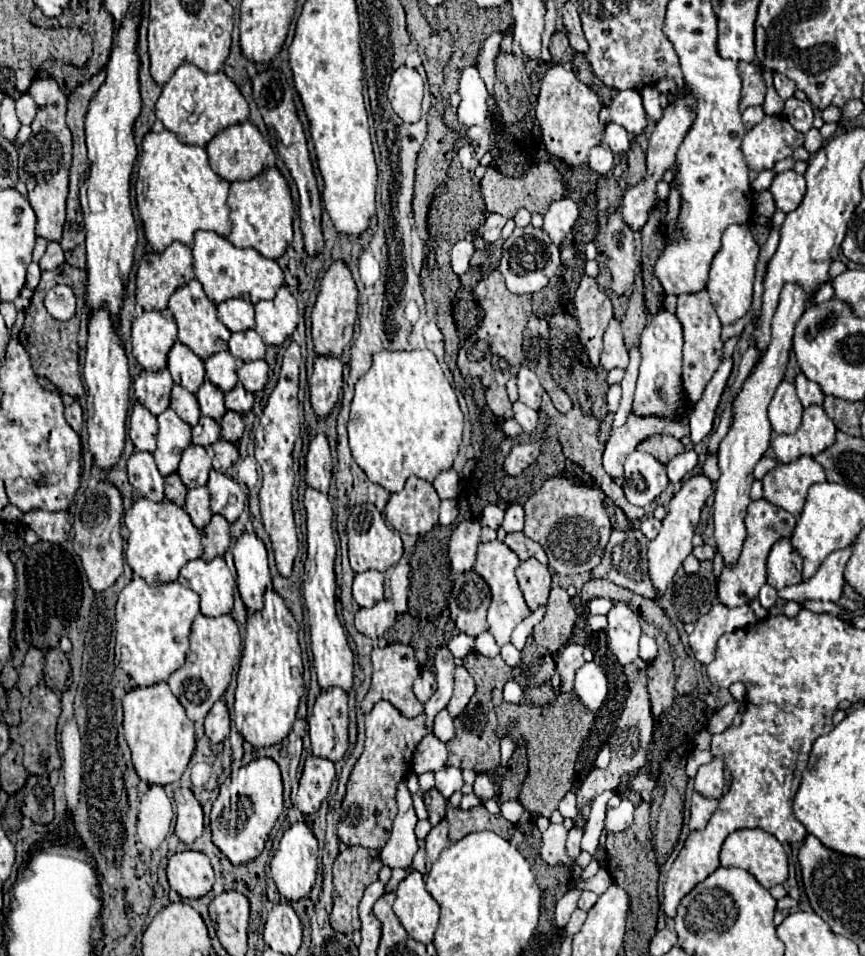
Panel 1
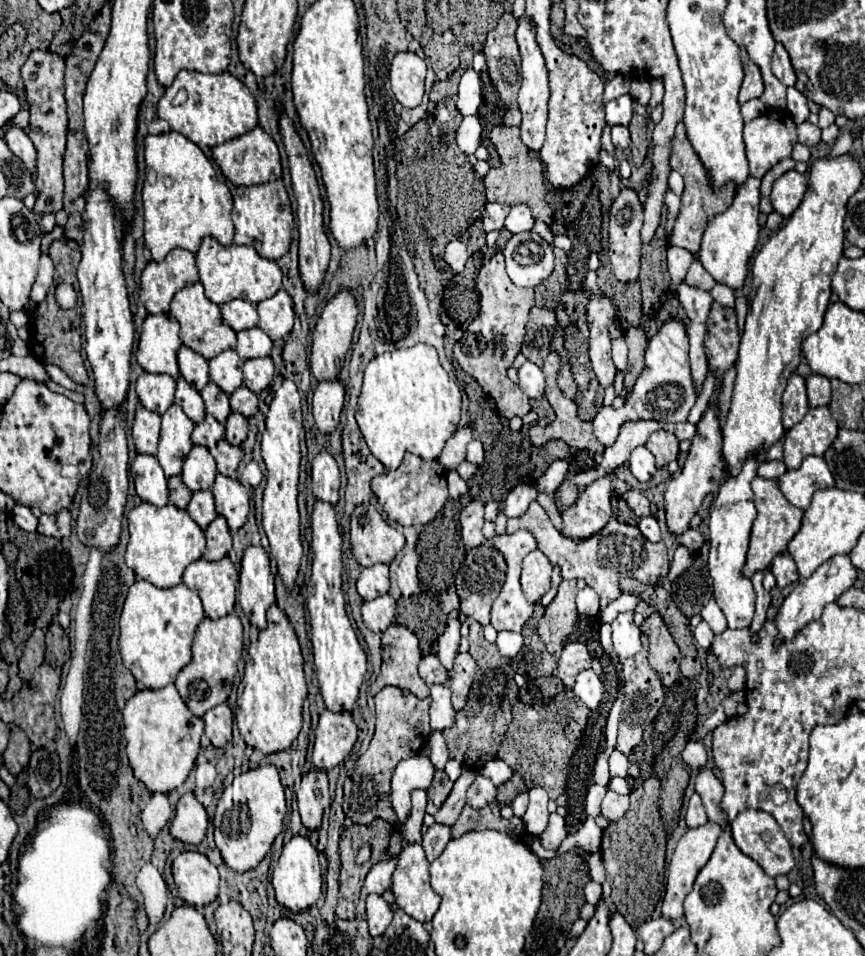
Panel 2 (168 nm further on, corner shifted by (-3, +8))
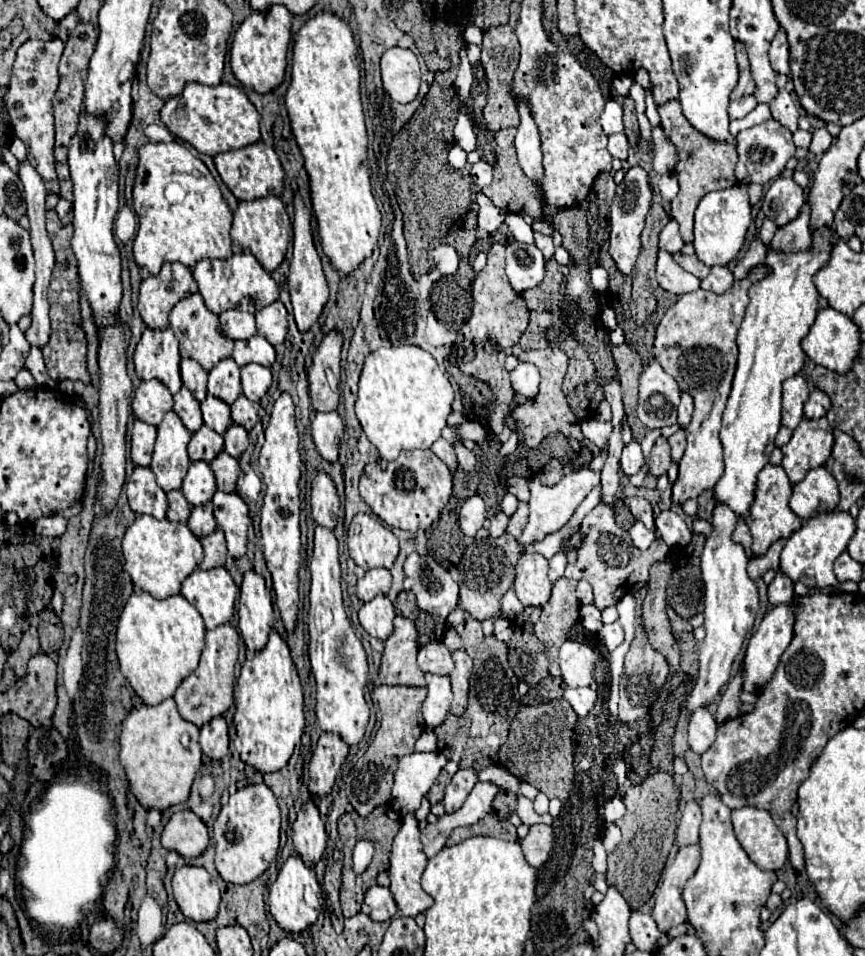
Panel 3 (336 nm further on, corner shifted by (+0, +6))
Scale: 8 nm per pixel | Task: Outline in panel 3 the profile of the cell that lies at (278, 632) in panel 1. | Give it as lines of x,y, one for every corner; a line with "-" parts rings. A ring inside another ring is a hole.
273,628
269,632
267,646
257,652
253,660
247,660
237,678
235,694
235,748
241,760
255,766
259,772
281,770
301,740
305,714
303,714
303,688
297,676
287,642

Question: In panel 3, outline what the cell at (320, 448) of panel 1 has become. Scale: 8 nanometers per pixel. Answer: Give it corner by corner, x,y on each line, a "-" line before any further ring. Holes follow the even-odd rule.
317,472
311,484
311,514
317,524
329,526
331,530
337,524
339,512
339,496
335,482
327,472

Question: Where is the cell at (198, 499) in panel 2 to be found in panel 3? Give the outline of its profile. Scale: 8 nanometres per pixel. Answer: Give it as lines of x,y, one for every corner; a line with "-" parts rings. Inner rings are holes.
207,502
207,504
201,504
201,506
193,506
187,524
197,538
211,534
217,528
217,522
213,518
213,504

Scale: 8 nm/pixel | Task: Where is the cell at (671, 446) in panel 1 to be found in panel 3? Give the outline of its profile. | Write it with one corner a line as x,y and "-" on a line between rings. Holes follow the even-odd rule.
659,436
653,450
651,450
651,456
649,456
649,472
653,476
663,476
663,474
667,474
671,462
673,460
671,460
671,450
669,450
667,438

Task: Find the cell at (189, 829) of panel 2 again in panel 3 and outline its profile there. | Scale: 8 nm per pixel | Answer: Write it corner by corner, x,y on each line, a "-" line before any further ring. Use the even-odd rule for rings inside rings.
181,810
171,816
165,824
161,844
167,850
175,850
185,858
199,856
209,844
207,826
193,810

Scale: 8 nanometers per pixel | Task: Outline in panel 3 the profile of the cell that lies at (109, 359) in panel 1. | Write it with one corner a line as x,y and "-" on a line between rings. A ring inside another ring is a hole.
81,114
81,126
69,148
69,170
73,180
73,252
79,268
79,282
89,300
97,330
117,326
123,296
121,258
113,238
113,220
119,198
119,168
113,158
113,142
105,136
105,126
89,114

